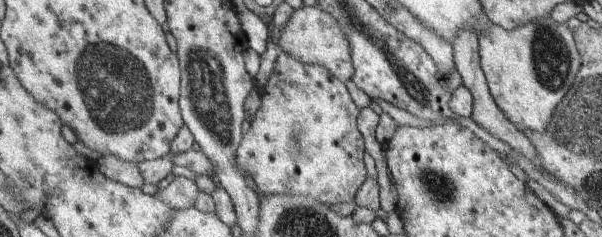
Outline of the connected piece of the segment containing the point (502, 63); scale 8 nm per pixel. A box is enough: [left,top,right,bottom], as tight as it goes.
[479,16,582,132]

